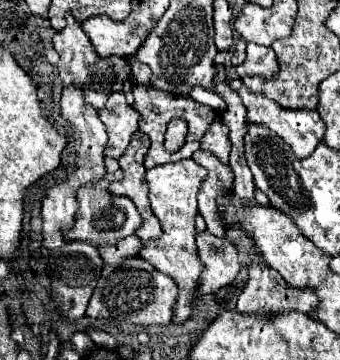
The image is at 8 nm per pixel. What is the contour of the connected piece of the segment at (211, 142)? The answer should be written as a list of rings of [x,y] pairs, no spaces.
[[[217,118],[217,122],[213,122],[213,126],[201,138],[201,148],[207,150],[207,152],[213,152],[225,164],[229,160],[229,150],[231,150],[231,144],[229,144],[227,134],[229,134],[227,126],[223,126],[221,120]]]

